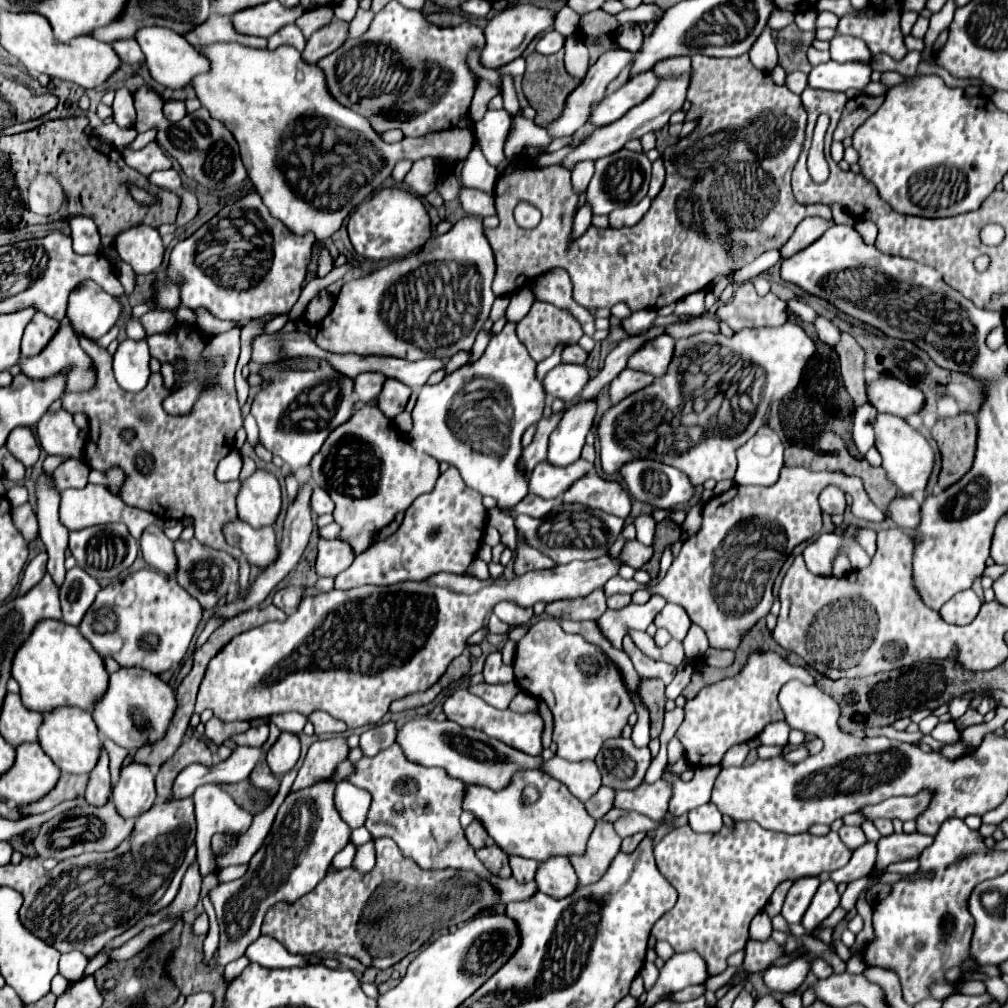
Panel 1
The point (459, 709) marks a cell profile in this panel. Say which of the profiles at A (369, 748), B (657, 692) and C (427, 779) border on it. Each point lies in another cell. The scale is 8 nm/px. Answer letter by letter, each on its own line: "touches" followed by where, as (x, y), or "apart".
A: apart
B: apart
C: apart

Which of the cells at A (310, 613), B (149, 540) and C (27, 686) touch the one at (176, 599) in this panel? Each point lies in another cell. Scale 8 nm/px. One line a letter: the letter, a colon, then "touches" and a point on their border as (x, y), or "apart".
A: apart
B: touches (159, 571)
C: touches (90, 643)

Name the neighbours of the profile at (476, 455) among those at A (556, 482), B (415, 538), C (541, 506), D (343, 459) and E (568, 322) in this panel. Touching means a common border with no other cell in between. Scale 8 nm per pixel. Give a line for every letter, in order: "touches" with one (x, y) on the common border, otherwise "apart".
A: touches (528, 483)
B: touches (465, 482)
C: touches (516, 505)
D: touches (421, 452)
E: touches (527, 349)

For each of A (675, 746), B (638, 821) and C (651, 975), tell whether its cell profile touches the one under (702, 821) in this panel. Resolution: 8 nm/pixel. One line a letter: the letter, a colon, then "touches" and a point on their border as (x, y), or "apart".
A: apart
B: apart
C: apart

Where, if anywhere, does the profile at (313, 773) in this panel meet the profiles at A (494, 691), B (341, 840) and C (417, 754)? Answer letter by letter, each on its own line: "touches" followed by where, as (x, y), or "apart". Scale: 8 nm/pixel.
A: apart
B: touches (309, 785)
C: apart

